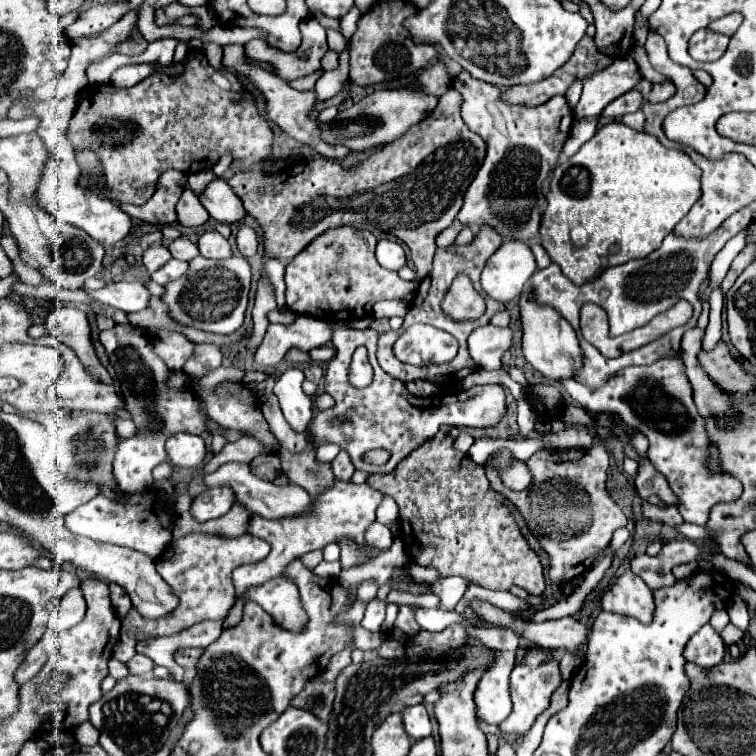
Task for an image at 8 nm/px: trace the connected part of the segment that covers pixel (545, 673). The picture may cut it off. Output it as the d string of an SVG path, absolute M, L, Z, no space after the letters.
M535 649L525 657L525 663L513 667L510 675L510 694L513 703L513 711L511 715L499 723L499 731L501 735L519 735L525 737L527 731L531 729L531 725L535 723L535 719L549 707L551 695L553 691L563 683L561 679L561 671L559 671L559 661L555 655L551 655L549 651L541 651Z

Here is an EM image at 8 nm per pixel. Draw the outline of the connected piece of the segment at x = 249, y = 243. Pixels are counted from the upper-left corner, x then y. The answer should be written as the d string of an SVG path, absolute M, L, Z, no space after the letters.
M241 225L239 227L239 233L237 233L237 247L241 251L241 255L245 257L253 257L257 253L257 235L251 227L247 225Z

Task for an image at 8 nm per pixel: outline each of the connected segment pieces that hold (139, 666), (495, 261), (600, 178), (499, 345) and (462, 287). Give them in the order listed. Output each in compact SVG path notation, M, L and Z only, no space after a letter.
M137 653L128 663L130 671L134 675L149 673L155 667L155 663L147 656Z
M505 241L495 255L489 257L483 273L481 273L481 287L485 289L485 293L489 297L493 297L495 301L501 301L501 303L509 303L511 299L519 297L529 281L529 277L533 275L535 271L535 257L531 253L531 249L521 243L521 241Z
M609 123L605 127L601 127L587 143L581 145L581 149L569 157L567 161L559 163L553 171L553 179L549 183L549 193L547 193L547 209L543 213L543 219L541 219L541 229L539 229L539 241L543 245L543 249L549 253L551 261L557 263L563 271L563 275L567 275L575 285L583 285L587 281L591 281L595 275L599 275L603 269L607 269L609 265L617 263L627 263L631 259L641 259L641 257L647 257L651 251L655 251L661 241L673 231L673 227L681 221L681 217L687 215L687 211L693 207L693 203L699 199L699 193L701 193L701 173L699 173L699 167L689 159L687 153L683 151L677 151L677 149L665 149L657 137L649 135L649 133L643 133L643 131L635 131L631 127L627 127L625 123Z
M495 325L479 327L469 335L467 345L477 367L485 371L501 369L501 357L511 347L511 329Z
M459 275L443 299L443 311L455 321L473 321L483 315L485 301L465 275Z

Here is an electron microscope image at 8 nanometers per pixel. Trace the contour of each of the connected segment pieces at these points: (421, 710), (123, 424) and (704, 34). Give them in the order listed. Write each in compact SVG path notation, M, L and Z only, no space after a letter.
M423 705L407 707L401 715L403 715L405 731L409 733L409 737L411 737L413 741L419 741L419 739L423 739L423 737L431 737L431 735L433 735L431 719L429 719L427 709L425 709Z
M113 419L113 425L115 425L115 429L117 429L117 435L119 437L131 437L131 433L133 433L133 421L131 419Z
M703 27L697 33L693 33L689 41L689 55L697 61L715 61L725 53L727 43L729 37L715 33L709 27Z

